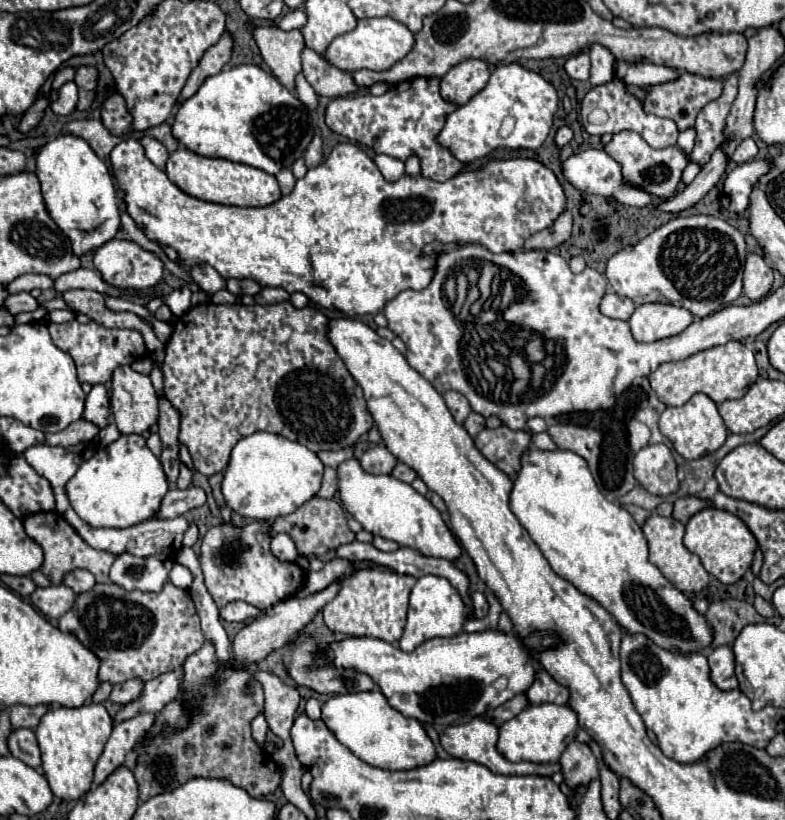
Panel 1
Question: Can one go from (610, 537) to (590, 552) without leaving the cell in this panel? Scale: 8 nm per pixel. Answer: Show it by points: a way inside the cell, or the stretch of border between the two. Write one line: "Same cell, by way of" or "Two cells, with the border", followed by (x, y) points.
Same cell, by way of (600, 542)

